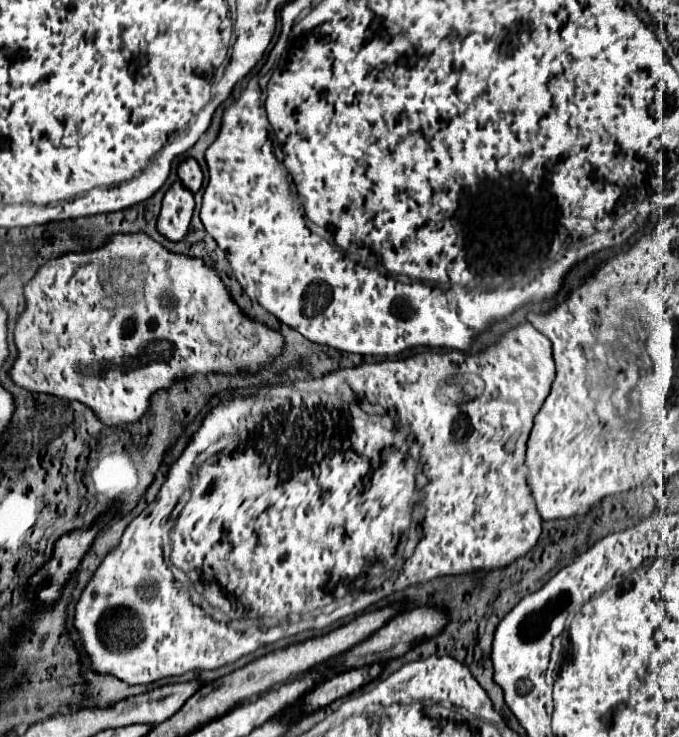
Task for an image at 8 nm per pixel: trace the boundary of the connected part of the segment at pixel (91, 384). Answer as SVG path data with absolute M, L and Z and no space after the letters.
M144 231L140 233L116 233L106 239L106 243L98 249L90 249L84 253L64 253L62 257L52 257L48 259L42 267L38 267L36 275L24 283L24 311L20 313L16 327L14 327L14 343L18 349L18 357L8 371L8 377L14 385L26 391L34 393L46 393L46 395L56 395L60 399L68 401L80 401L88 405L94 415L100 419L100 423L106 423L106 427L118 427L122 423L138 423L148 407L152 405L152 395L156 391L164 391L172 387L172 383L180 383L184 379L190 379L192 375L208 375L208 373L238 373L238 371L248 371L248 373L258 373L266 369L276 357L282 355L284 351L284 335L280 331L268 327L266 323L256 323L256 319L248 319L236 303L232 303L232 295L228 295L228 287L224 287L224 281L220 279L220 273L214 267L208 267L204 259L196 259L190 255L180 255L168 251L164 245L154 241L150 235Z

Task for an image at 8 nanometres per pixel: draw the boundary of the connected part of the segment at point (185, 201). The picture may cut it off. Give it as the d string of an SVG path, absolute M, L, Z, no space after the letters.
M174 181L162 199L158 231L172 241L180 241L188 231L192 213L194 195L180 181Z

